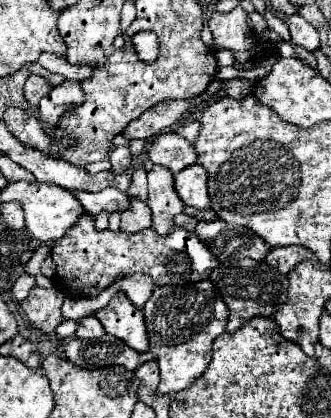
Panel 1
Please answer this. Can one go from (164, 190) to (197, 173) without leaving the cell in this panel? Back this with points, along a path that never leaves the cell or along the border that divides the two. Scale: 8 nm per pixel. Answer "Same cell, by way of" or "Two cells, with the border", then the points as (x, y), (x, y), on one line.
Two cells, with the border (174, 175), (175, 190), (177, 191), (179, 198), (183, 201), (184, 207)

